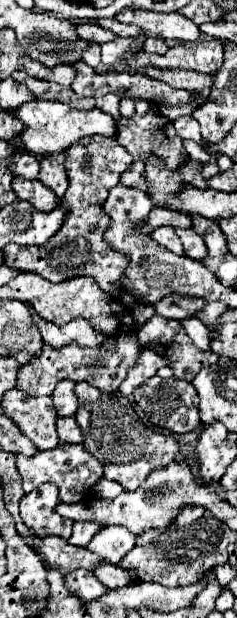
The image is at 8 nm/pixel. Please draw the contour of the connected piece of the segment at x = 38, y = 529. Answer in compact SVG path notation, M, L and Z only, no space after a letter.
M44 482L38 490L24 494L20 500L20 516L28 530L38 536L62 536L70 538L72 534L72 520L62 518L54 508L60 502L58 486L54 482Z

